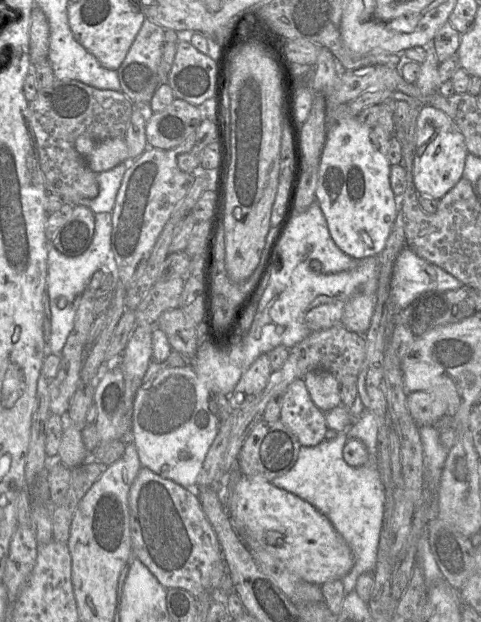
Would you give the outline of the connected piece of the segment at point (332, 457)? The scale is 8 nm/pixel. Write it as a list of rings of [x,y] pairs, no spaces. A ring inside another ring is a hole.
[[[365,409],[363,414],[359,418],[356,418],[346,431],[338,432],[336,438],[324,440],[316,446],[301,446],[294,466],[286,474],[272,480],[272,483],[276,487],[297,495],[322,513],[350,546],[354,555],[354,565],[342,578],[346,594],[355,590],[357,579],[362,573],[367,571],[373,572],[376,566],[377,549],[386,500],[385,486],[377,465],[377,439],[378,424],[375,414]],[[350,438],[359,439],[365,444],[368,450],[369,460],[361,467],[352,467],[343,458],[343,448]]]

